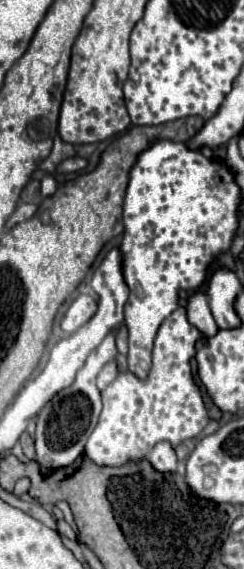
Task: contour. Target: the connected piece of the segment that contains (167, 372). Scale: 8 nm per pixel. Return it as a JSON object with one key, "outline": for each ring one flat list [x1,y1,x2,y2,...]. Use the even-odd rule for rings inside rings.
{"outline":[[179,307,161,323,155,335,153,361,147,379,143,381,129,371,119,373,119,377,101,391,103,411,85,445,85,455,95,465,121,467,127,461,141,461,159,441,169,441,177,447,185,439,197,437,207,427,209,411,191,369,197,343,207,343,207,335,191,325,185,307]]}

